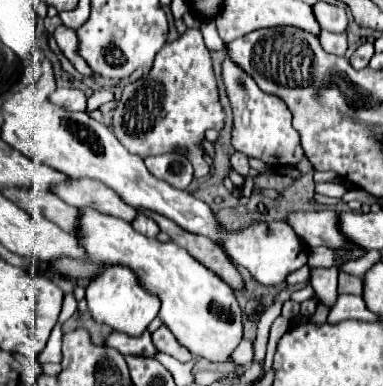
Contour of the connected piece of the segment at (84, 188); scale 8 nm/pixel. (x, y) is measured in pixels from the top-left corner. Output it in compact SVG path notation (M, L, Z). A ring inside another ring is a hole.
M68 178L50 190L74 208L94 208L102 214L110 214L126 222L132 222L136 218L136 208L122 202L114 190L92 178Z

